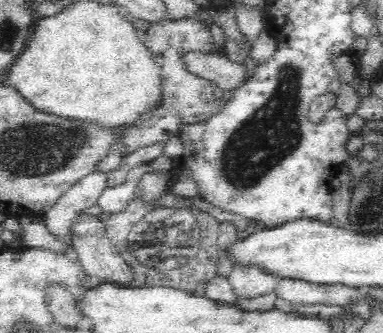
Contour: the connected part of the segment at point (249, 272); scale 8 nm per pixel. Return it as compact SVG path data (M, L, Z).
M248 266L234 267L227 279L234 289L234 296L248 300L274 291L279 281L278 278L256 267Z

